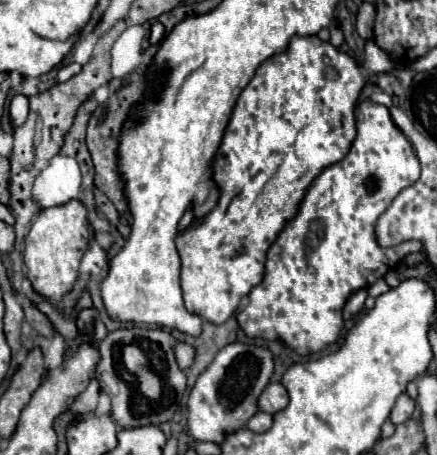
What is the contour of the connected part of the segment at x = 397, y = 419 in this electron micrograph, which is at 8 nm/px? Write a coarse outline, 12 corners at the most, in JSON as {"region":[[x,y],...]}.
{"region":[[401,394],[391,410],[393,424],[403,424],[411,418],[415,402]]}

